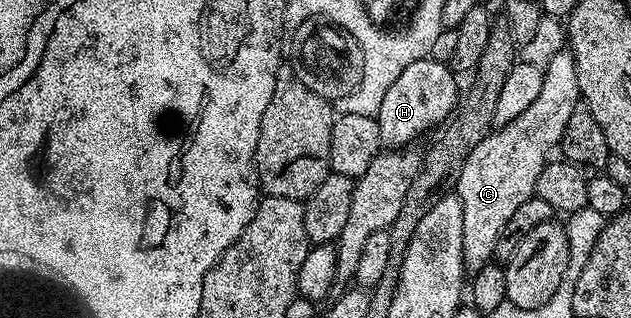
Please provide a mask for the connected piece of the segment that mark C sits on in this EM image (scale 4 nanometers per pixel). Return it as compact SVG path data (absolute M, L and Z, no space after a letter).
M563 50L544 66L544 86L540 86L536 102L532 102L520 118L512 118L512 122L491 130L484 142L468 154L456 189L460 210L464 212L462 253L467 273L484 270L484 266L495 259L494 251L506 232L508 218L536 195L534 187L548 162L546 151L561 145L568 118L572 118L579 107L578 64L572 51Z

